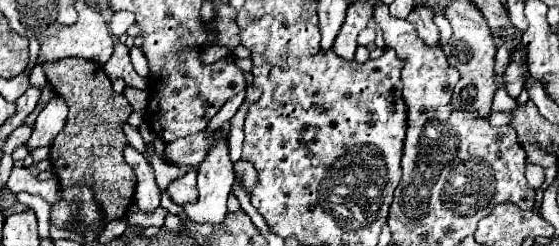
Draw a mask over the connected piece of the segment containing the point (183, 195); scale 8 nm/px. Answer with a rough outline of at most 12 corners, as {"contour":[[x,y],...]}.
{"contour":[[197,173],[173,181],[167,193],[179,205],[197,201]]}

